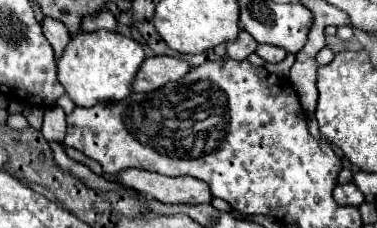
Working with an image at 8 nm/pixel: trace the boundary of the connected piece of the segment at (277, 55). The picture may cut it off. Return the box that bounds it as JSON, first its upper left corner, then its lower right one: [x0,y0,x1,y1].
[256,45,288,63]

